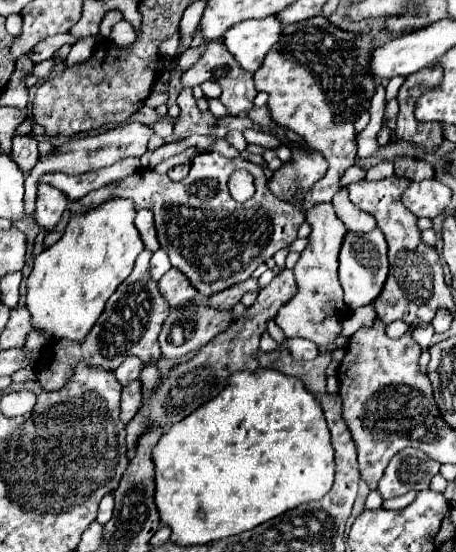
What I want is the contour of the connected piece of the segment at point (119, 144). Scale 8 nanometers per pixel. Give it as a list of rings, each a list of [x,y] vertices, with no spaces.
[[[129,121],[129,123],[119,125],[115,129],[95,133],[95,135],[87,135],[87,137],[81,137],[81,139],[71,139],[71,141],[65,141],[65,143],[53,147],[53,151],[49,155],[39,157],[39,161],[33,167],[31,175],[25,179],[24,207],[26,215],[33,218],[35,213],[39,175],[53,173],[53,171],[61,171],[65,175],[81,175],[81,171],[93,171],[97,167],[109,167],[109,165],[117,163],[117,159],[141,157],[147,151],[147,141],[149,141],[151,135],[153,135],[153,131],[147,125]]]

